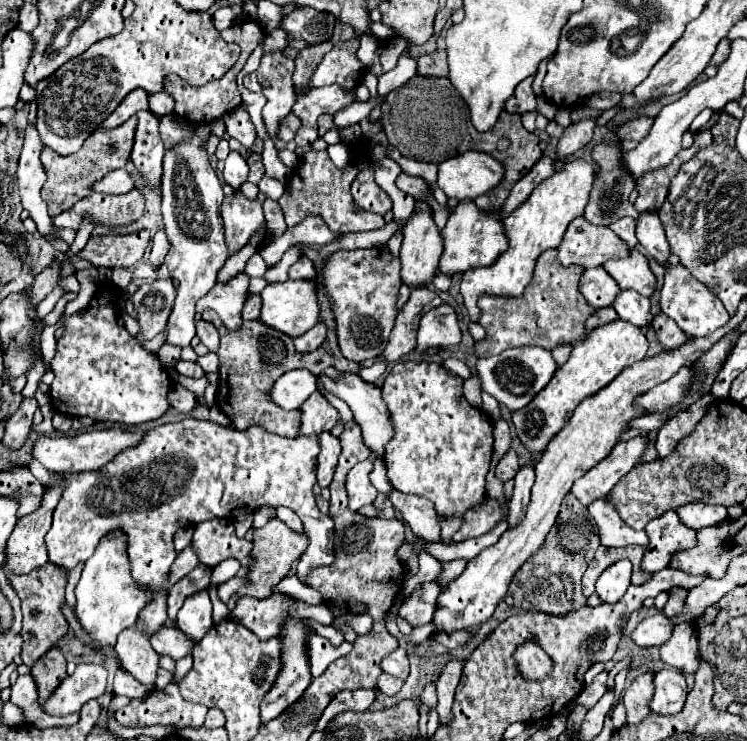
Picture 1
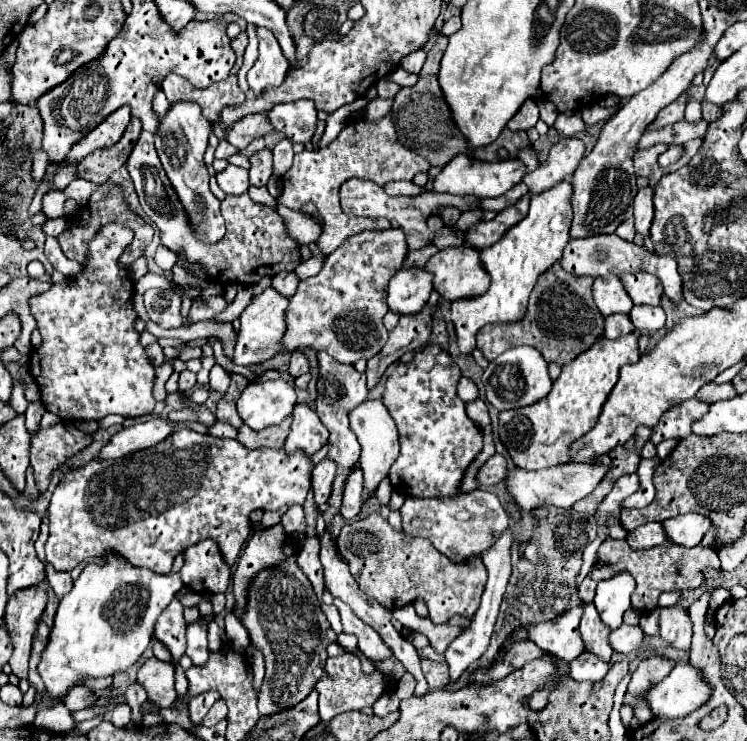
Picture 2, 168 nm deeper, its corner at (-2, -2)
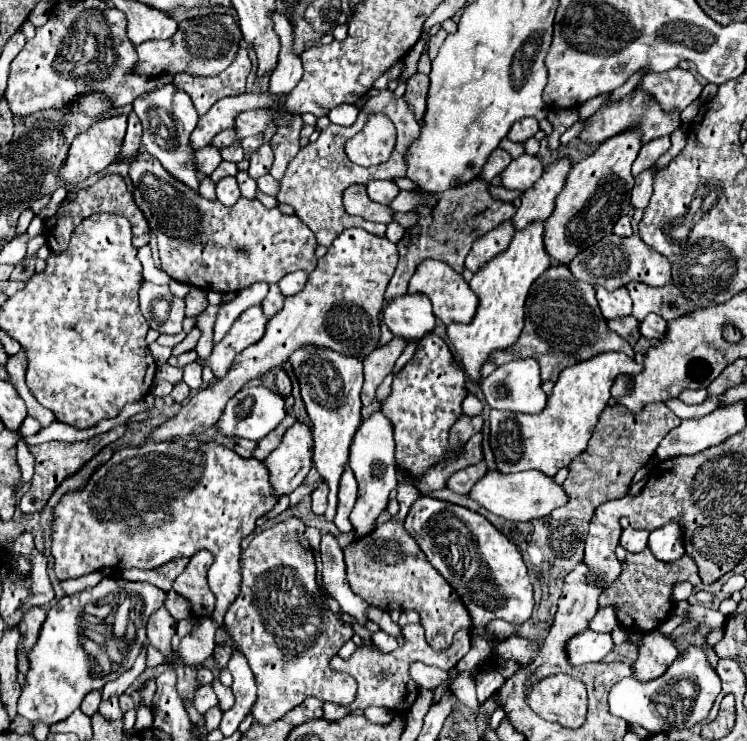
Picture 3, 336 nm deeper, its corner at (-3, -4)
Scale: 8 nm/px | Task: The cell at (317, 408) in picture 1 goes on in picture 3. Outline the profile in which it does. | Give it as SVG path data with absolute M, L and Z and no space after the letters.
M296 422L282 436L280 446L264 458L274 496L292 494L306 478L312 466L312 430Z

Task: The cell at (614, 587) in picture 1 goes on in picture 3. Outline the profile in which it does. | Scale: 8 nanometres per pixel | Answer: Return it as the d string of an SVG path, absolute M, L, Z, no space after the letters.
M602 608L598 610L598 614L592 618L590 622L590 630L592 632L612 632L616 628L616 612L612 612L612 608Z

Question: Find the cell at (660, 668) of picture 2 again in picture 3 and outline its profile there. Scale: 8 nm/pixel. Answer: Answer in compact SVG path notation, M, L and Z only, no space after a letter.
M658 630L646 632L638 640L638 660L634 662L636 678L646 682L662 676L676 656L678 650L670 636L664 636Z

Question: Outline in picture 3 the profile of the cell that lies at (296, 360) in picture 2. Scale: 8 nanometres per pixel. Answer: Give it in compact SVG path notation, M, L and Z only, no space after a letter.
M278 370L278 374L276 374L276 392L286 398L286 396L290 396L290 390L292 390L290 378L286 376L284 370Z

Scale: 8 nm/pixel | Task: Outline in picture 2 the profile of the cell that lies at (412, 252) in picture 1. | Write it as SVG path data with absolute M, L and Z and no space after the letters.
M419 266L399 268L389 280L389 310L397 314L413 314L423 308L433 290L433 274Z

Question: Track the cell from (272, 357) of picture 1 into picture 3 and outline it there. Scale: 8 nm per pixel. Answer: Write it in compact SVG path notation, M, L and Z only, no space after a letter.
M286 416L286 418L268 434L268 436L264 436L264 438L258 442L258 448L254 450L254 458L256 458L256 460L264 460L264 456L268 456L268 454L280 444L280 440L282 440L286 428L292 426L294 422L296 422L294 416Z

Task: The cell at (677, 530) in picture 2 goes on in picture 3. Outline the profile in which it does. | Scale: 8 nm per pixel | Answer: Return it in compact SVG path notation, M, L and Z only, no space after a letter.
M668 524L650 532L648 548L662 562L674 562L684 556L684 536L678 524Z

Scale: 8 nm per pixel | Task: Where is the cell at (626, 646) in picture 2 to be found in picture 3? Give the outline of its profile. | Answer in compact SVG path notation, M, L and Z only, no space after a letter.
M580 632L574 634L566 642L566 656L572 666L582 666L588 662L600 662L608 652L612 652L614 642L610 634L596 634L596 632Z

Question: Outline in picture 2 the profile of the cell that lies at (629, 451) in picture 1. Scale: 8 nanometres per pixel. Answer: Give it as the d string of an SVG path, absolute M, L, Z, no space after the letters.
M595 462L595 464L561 464L553 468L543 468L543 470L523 470L523 468L513 468L507 474L509 482L509 492L511 498L525 510L539 508L541 504L553 504L561 508L571 508L577 500L583 500L589 496L595 486L605 478L609 472L609 466Z

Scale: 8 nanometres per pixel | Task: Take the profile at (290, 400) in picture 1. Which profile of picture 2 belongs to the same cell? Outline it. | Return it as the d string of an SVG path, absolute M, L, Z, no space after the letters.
M267 380L251 382L237 400L237 412L247 426L261 430L279 424L293 412L297 392L291 382Z

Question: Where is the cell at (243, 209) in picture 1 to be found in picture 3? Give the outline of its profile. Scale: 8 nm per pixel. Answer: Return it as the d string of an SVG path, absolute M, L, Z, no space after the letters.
M140 150L138 158L130 164L130 178L134 182L134 200L142 214L146 216L150 230L156 234L158 240L158 252L162 270L188 286L202 288L206 292L240 292L248 288L254 282L268 282L276 284L282 276L304 270L312 272L316 268L316 238L312 236L312 230L306 224L300 224L296 216L286 216L278 208L264 208L258 200L240 198L234 206L226 208L218 200L208 200L188 186L184 186L180 180L176 180L158 160L152 160L148 152Z

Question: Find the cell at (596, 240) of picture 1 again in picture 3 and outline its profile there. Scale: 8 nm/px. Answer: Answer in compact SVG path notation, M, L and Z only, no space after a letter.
M632 234L630 238L620 238L620 236L606 236L592 248L580 252L576 260L568 264L570 272L592 286L604 286L608 292L622 288L630 282L644 282L650 286L664 286L670 284L670 264L664 256L660 256L654 248L648 248L640 234Z

